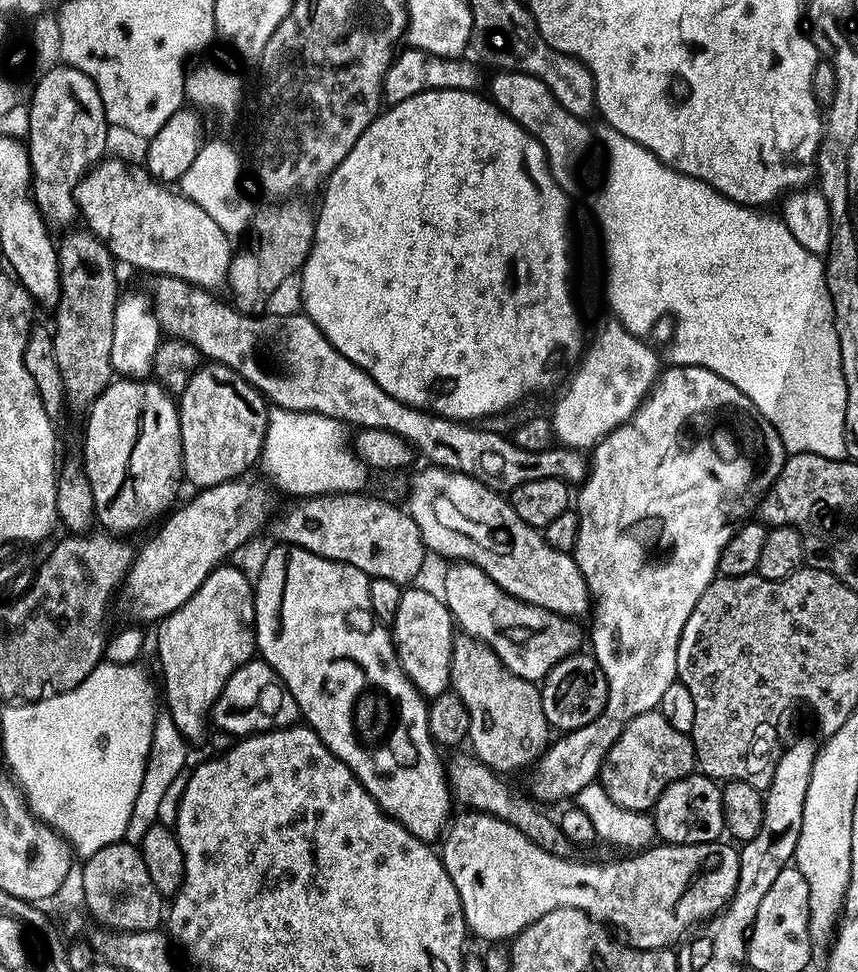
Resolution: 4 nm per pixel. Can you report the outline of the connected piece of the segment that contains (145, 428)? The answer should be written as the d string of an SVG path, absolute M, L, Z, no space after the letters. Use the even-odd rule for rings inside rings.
M169 393L152 396L152 400L148 400L148 408L144 408L144 418L138 422L138 429L140 433L136 432L131 441L132 453L129 455L125 481L117 496L110 502L112 508L104 512L104 521L99 524L108 534L136 532L139 528L146 527L151 520L159 521L177 503L176 491L182 485L184 474L177 401Z

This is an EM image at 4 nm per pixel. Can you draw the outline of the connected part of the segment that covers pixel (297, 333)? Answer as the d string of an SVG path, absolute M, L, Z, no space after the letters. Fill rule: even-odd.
M192 290L189 296L180 296L176 305L168 304L164 296L154 300L154 311L157 317L164 315L176 315L180 321L176 328L179 339L188 340L200 352L201 357L209 361L225 364L230 370L234 370L246 383L251 384L261 396L267 398L275 407L285 408L291 412L320 412L323 416L329 416L343 422L345 425L362 428L389 428L411 442L421 457L424 456L429 465L446 468L450 471L461 472L468 475L468 468L456 460L456 428L459 420L447 420L444 416L435 415L423 408L411 408L408 404L398 402L374 378L370 378L354 362L350 362L339 352L329 340L324 337L322 330L311 320L307 314L300 316L264 316L259 320L259 315L241 312L231 303L223 304L215 300L213 293L208 290Z

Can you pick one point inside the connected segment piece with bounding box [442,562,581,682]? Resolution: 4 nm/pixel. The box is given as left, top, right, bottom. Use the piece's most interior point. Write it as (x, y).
(529, 640)

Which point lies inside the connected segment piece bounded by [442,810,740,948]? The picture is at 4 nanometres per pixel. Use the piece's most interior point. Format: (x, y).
(505, 883)

